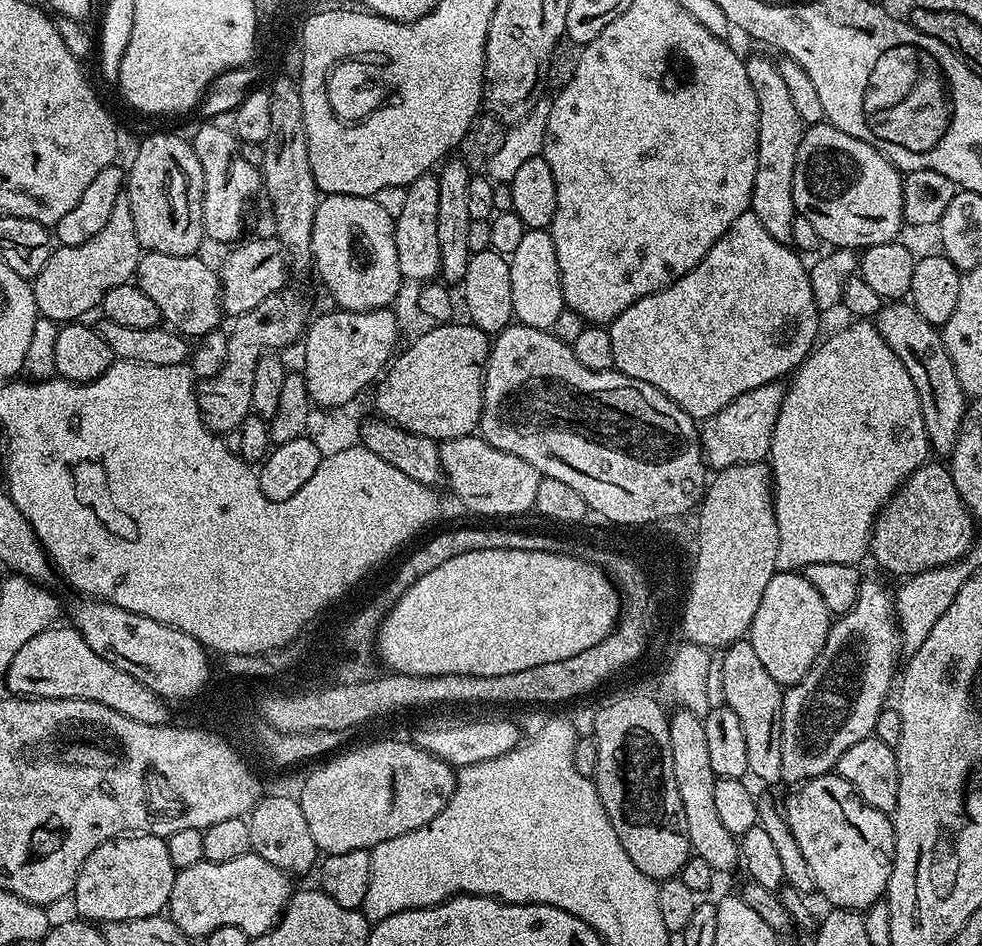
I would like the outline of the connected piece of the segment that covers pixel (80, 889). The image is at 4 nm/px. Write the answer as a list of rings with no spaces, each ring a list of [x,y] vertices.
[[[125,834],[107,840],[82,866],[76,879],[74,901],[81,917],[101,925],[123,919],[150,918],[167,909],[177,869],[170,862],[166,839],[151,834]]]

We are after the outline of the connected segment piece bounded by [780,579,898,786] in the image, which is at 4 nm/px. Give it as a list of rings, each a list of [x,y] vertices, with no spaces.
[[[865,579],[861,583],[855,606],[829,627],[824,648],[815,664],[799,682],[784,692],[780,775],[783,783],[799,786],[805,780],[829,775],[835,769],[838,758],[842,758],[842,754],[846,754],[846,750],[850,750],[854,742],[862,742],[875,733],[878,716],[889,703],[888,691],[891,688],[893,691],[894,677],[898,672],[896,648],[898,652],[898,621],[890,592],[878,581]]]

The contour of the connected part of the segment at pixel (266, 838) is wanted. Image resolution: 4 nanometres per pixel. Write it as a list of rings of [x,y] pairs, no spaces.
[[[295,795],[267,796],[257,800],[246,817],[250,826],[251,852],[258,854],[258,858],[266,858],[270,866],[278,866],[278,870],[287,872],[292,878],[311,868],[313,871],[318,864],[318,849],[310,834],[310,826],[306,826],[299,799]]]

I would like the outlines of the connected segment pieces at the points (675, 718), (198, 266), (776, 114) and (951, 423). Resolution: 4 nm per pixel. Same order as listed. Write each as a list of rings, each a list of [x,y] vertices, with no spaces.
[[[680,708],[668,718],[670,730],[670,758],[674,758],[674,782],[678,782],[678,794],[682,797],[682,811],[686,814],[686,834],[695,855],[710,862],[713,873],[728,872],[740,864],[740,845],[737,837],[722,826],[714,803],[714,786],[718,777],[710,766],[710,749],[706,743],[706,726],[703,719],[690,710]]]
[[[145,251],[136,267],[134,282],[158,306],[167,327],[188,338],[199,338],[221,327],[220,277],[199,255],[179,256]]]
[[[752,56],[744,60],[744,65],[746,75],[750,78],[750,86],[754,86],[754,98],[758,98],[758,170],[754,174],[750,211],[758,218],[758,222],[762,222],[762,226],[766,226],[770,238],[788,244],[792,239],[794,218],[798,214],[794,206],[794,162],[798,158],[798,146],[802,142],[806,126],[798,118],[794,98],[790,98],[790,90],[786,87],[775,59],[772,61],[764,56]]]
[[[908,302],[885,303],[874,317],[874,326],[878,334],[882,334],[886,346],[898,354],[898,362],[906,366],[906,374],[914,378],[914,390],[918,390],[922,422],[928,431],[931,451],[951,453],[966,415],[966,397],[954,364],[950,362],[950,354],[946,354],[941,329],[926,322],[926,318],[922,318],[922,314]]]

